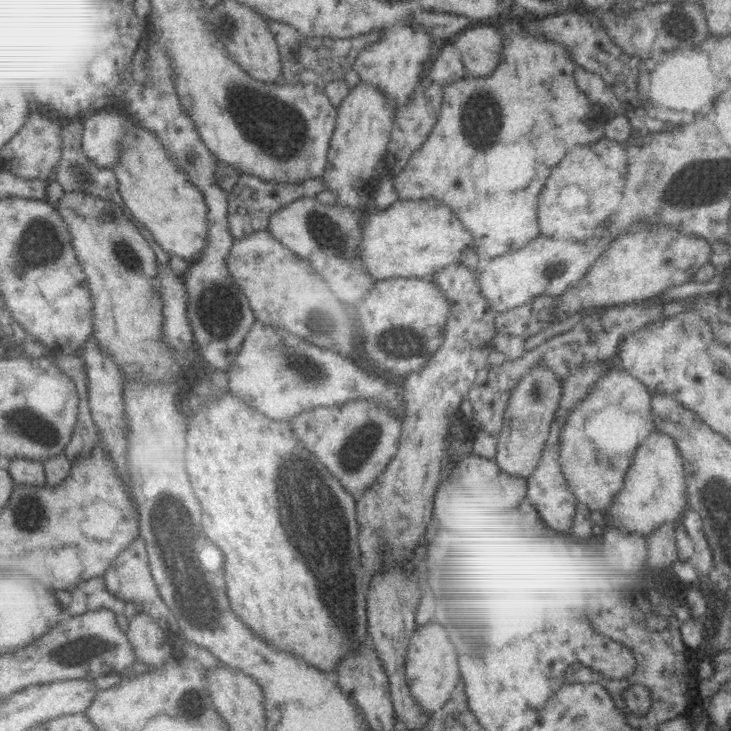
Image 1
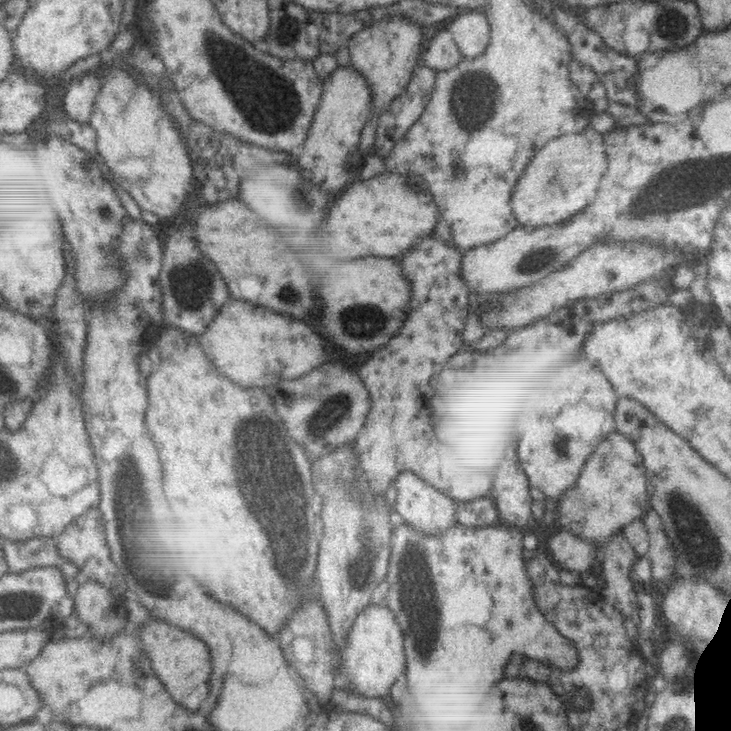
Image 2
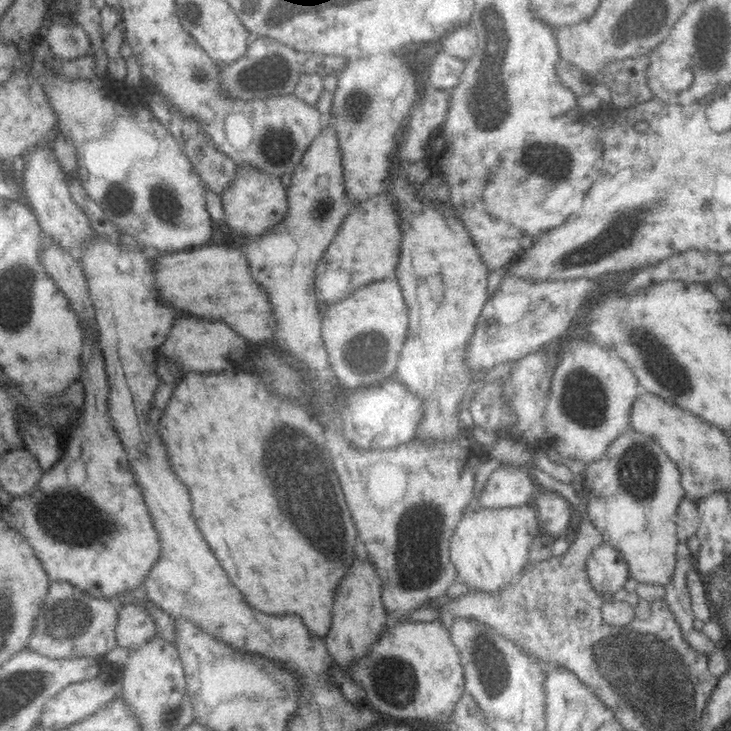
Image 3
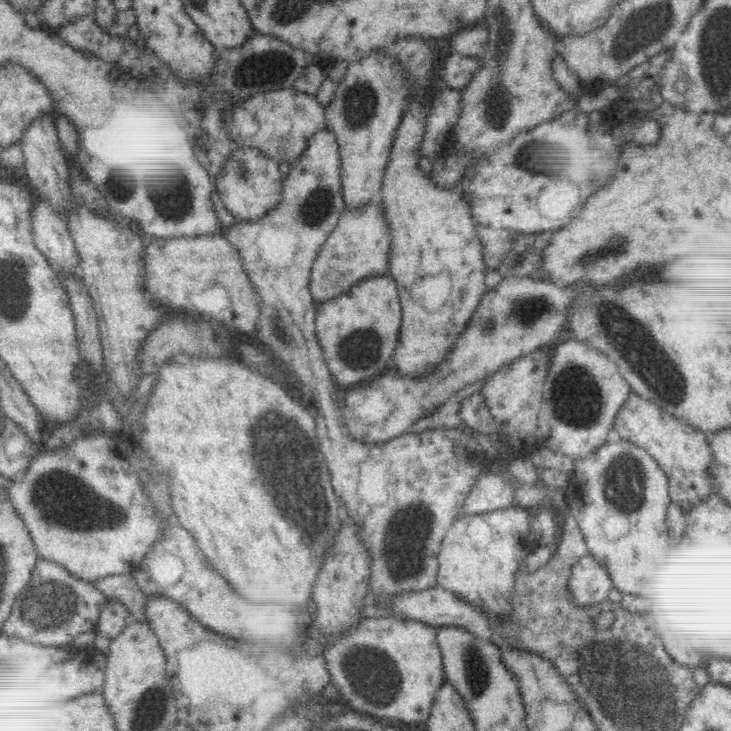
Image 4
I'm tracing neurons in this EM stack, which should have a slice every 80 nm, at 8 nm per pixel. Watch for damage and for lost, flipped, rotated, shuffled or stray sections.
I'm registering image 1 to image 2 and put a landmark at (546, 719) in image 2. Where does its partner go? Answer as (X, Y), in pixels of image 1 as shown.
(602, 726)

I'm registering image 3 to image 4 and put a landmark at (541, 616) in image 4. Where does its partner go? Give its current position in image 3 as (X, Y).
(554, 612)

